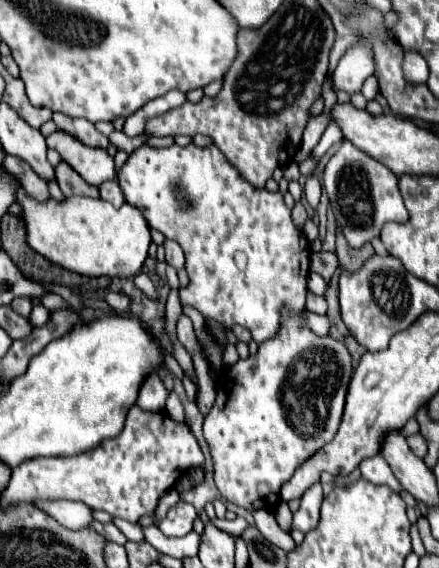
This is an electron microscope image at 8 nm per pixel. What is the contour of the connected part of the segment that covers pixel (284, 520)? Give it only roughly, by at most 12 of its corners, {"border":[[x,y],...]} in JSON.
{"border":[[281,501],[275,513],[280,528],[290,533],[292,512]]}

